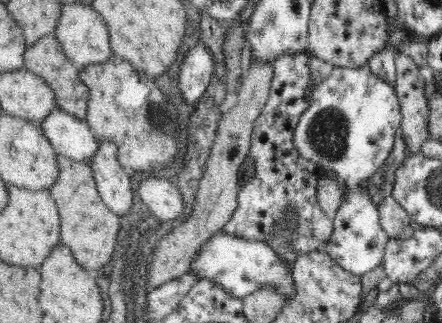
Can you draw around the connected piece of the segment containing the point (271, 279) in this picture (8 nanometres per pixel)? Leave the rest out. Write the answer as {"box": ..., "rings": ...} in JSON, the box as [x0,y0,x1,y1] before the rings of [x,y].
{"box":[188,230,293,300],"rings":[[[220,230],[196,250],[196,256],[192,258],[188,272],[196,275],[198,280],[212,280],[216,286],[224,287],[228,295],[238,299],[243,299],[260,289],[273,289],[285,296],[286,300],[293,294],[292,270],[293,265],[284,262],[280,255],[276,255],[276,251],[272,250],[268,243],[249,241]]]}

